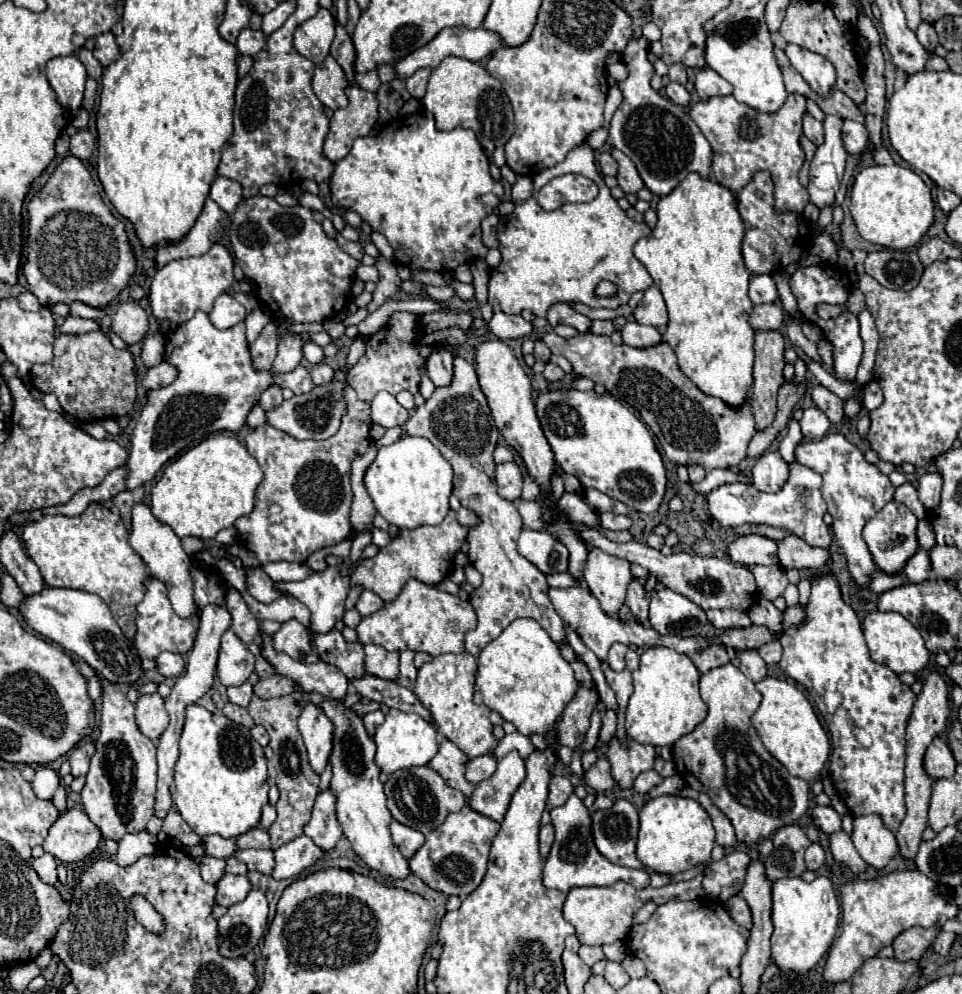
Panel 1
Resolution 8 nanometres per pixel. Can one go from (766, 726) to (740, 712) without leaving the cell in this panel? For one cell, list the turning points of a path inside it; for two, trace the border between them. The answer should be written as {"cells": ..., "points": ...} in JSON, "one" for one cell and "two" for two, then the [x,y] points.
{"cells":"two","points":[[756,684],[757,691],[761,692],[762,701],[752,716],[753,727],[757,730],[765,749],[777,761],[780,761],[792,775]]}

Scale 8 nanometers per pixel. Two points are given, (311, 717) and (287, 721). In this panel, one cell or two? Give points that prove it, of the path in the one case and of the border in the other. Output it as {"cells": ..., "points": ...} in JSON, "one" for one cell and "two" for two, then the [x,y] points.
{"cells":"two","points":[[307,703],[301,716],[298,718],[298,730],[307,748],[309,763],[320,774]]}

